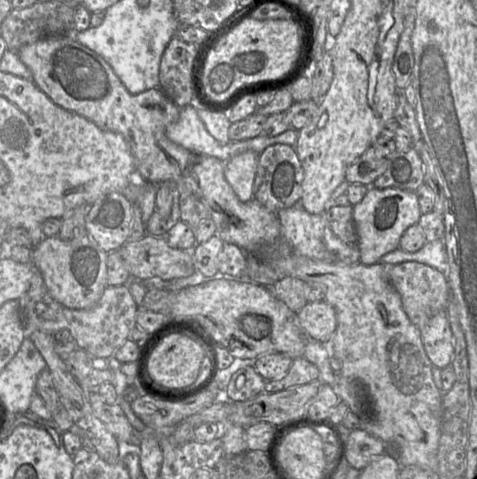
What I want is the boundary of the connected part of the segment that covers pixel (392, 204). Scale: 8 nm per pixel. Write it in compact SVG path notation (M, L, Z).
M369 187L362 202L353 207L353 219L358 236L360 262L364 265L376 264L380 262L384 255L398 249L404 232L409 227L418 224L421 216L422 213L416 191Z

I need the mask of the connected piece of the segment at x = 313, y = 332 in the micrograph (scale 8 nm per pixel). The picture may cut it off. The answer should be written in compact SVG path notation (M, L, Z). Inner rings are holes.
M325 301L307 302L297 312L300 328L308 339L328 344L337 328L336 312Z

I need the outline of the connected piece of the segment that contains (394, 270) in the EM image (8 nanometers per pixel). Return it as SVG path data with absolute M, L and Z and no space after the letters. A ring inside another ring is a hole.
M416 261L397 265L383 263L388 269L388 279L401 297L402 306L410 321L419 330L437 313L446 311L451 296L446 276L437 269Z

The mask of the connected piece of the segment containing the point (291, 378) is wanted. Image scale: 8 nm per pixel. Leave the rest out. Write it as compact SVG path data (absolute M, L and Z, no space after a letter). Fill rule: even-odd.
M304 357L294 358L288 371L279 378L268 380L264 392L278 392L319 379L318 368Z

